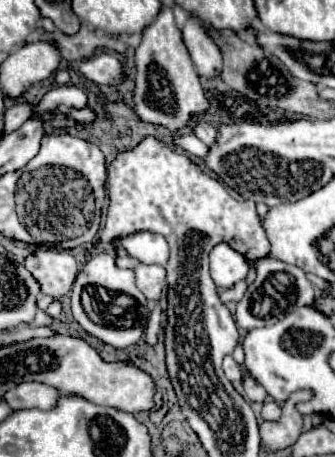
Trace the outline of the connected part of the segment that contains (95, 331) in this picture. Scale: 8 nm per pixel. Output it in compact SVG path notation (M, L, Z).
M72 312L72 314L74 314L74 320L76 320L88 334L100 338L102 342L106 342L106 344L110 344L110 346L114 346L114 348L126 348L126 346L130 346L130 344L136 344L136 342L142 338L142 334L144 334L144 328L140 328L140 326L138 326L138 328L134 326L134 332L132 332L132 336L130 336L130 328L102 328L102 326L98 326L98 324L90 322L88 316L86 316L86 312Z

